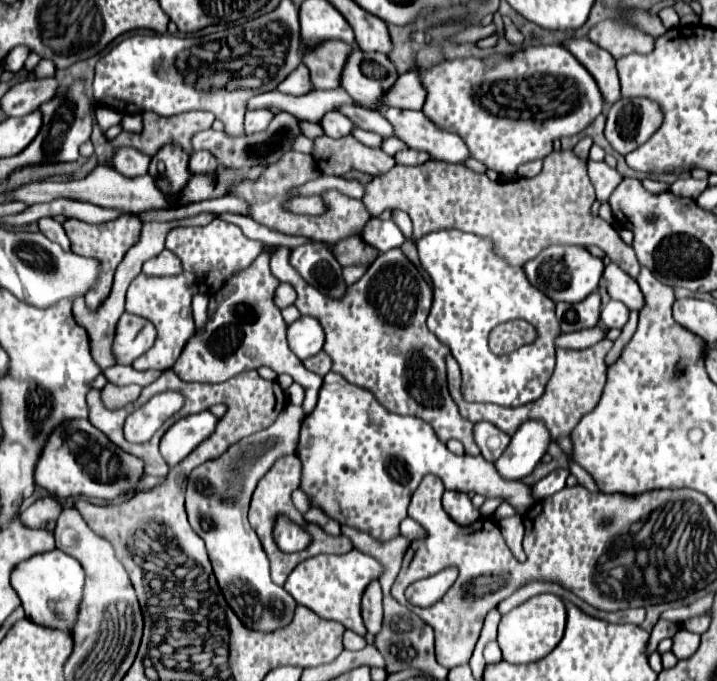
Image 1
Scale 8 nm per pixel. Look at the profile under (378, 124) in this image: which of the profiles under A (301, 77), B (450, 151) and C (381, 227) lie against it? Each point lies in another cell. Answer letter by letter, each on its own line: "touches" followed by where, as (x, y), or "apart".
A: apart
B: touches (388, 122)
C: apart

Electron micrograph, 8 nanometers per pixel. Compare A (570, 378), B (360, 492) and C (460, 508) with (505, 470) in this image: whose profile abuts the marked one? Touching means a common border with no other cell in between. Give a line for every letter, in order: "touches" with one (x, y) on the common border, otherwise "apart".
A: touches (535, 420)
B: touches (502, 477)
C: apart

